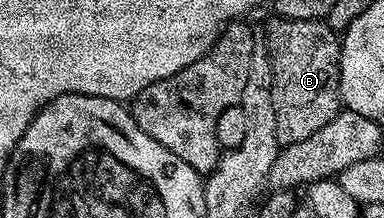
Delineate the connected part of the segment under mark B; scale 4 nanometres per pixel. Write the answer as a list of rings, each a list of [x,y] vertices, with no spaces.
[[[274,18],[266,28],[266,49],[270,51],[270,65],[274,71],[272,102],[276,114],[276,134],[279,145],[300,142],[332,122],[343,107],[340,94],[340,54],[342,46],[339,33],[326,20],[284,20]]]

